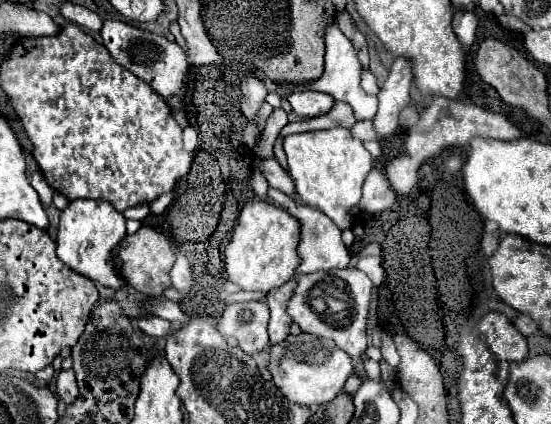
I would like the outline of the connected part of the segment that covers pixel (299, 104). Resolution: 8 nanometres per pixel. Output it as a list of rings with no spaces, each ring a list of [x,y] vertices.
[[[311,89],[295,91],[295,93],[291,93],[287,99],[289,99],[293,111],[295,111],[299,117],[303,117],[303,119],[311,119],[311,117],[325,115],[325,113],[329,113],[329,111],[333,109],[333,105],[335,105],[335,99],[331,99],[331,95],[319,93],[319,91],[311,91]]]

